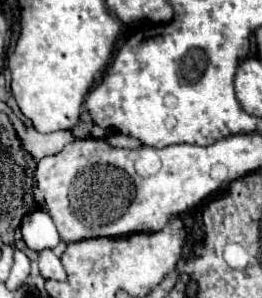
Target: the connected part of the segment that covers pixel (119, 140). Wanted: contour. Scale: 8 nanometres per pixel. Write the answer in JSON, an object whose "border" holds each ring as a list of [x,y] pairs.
{"border":[[[113,134],[107,138],[107,142],[111,146],[141,146],[141,142],[137,138],[131,138],[131,136],[125,136],[125,134]]]}

